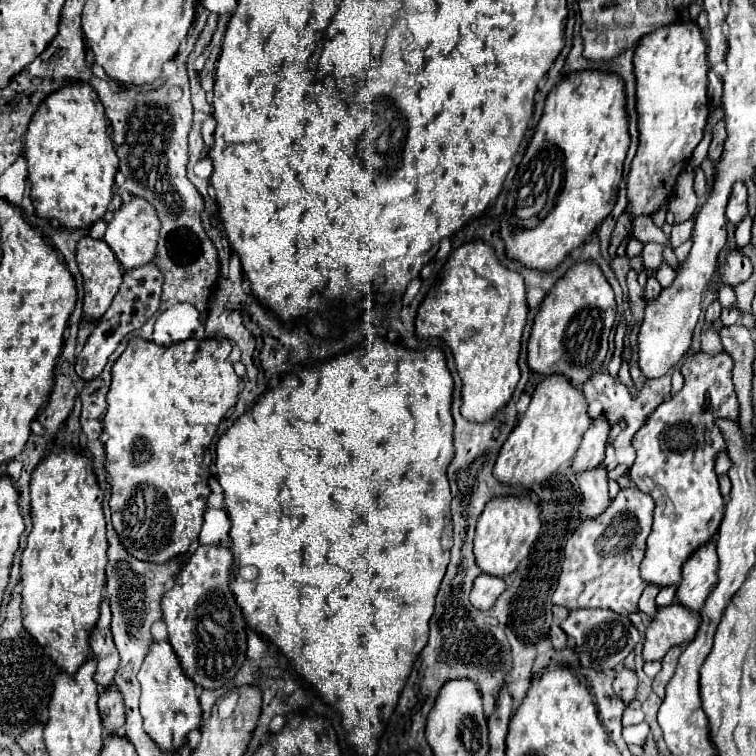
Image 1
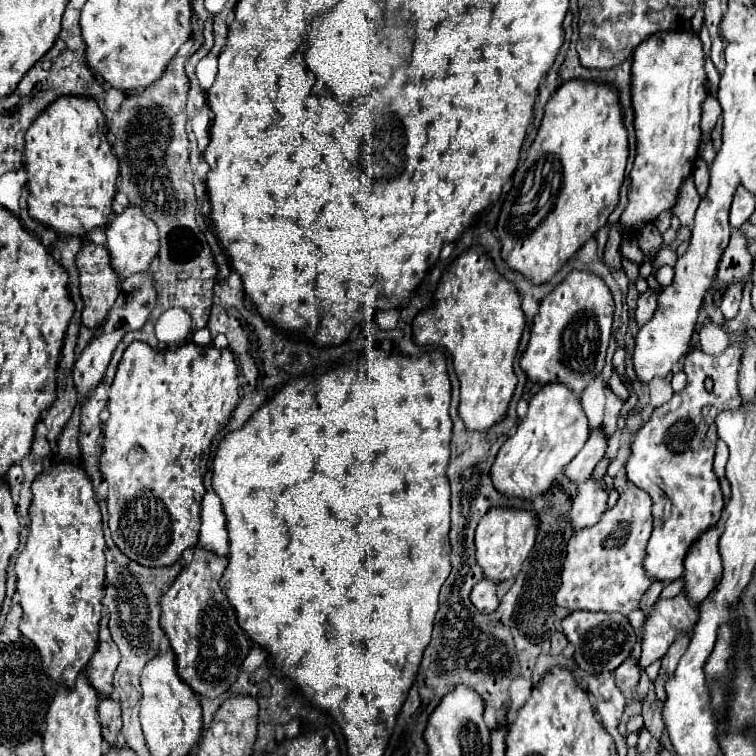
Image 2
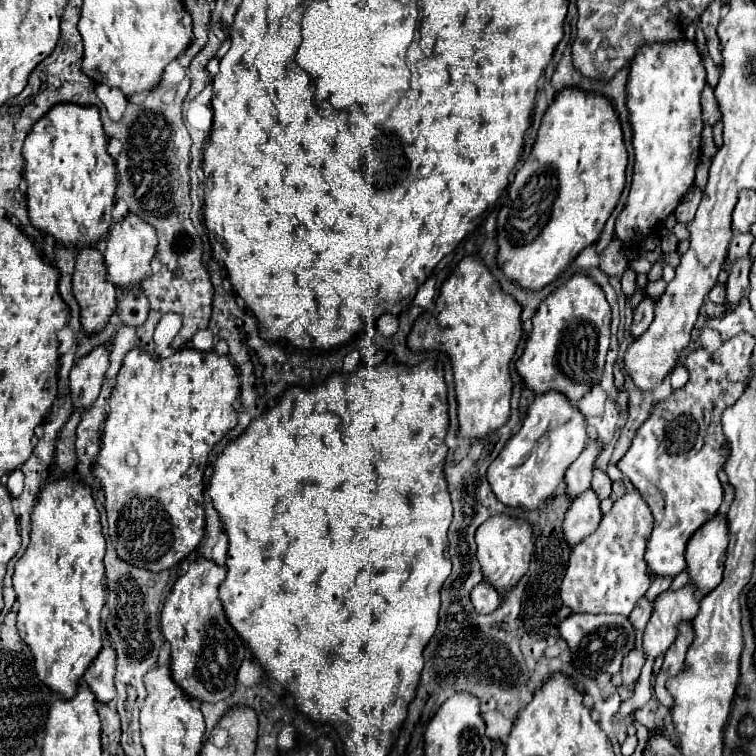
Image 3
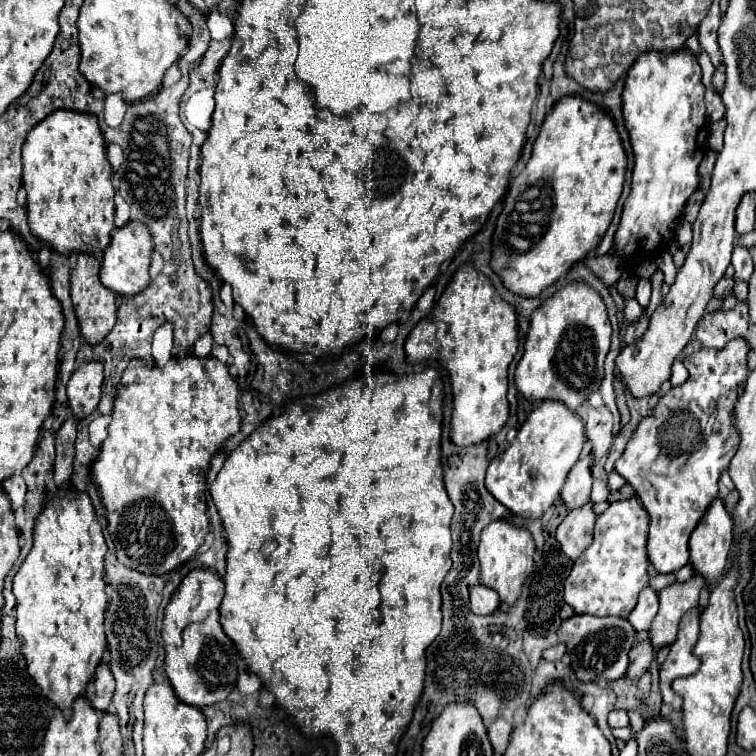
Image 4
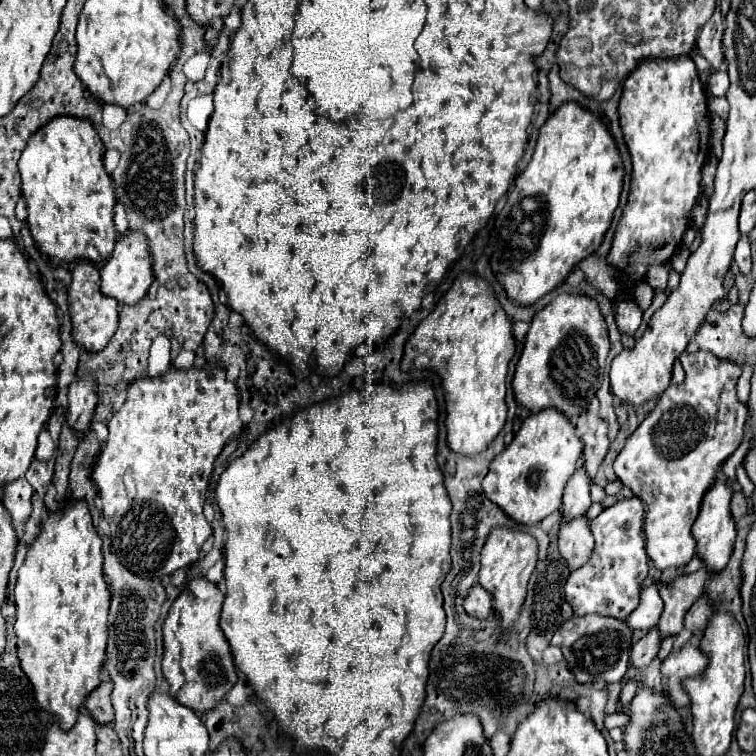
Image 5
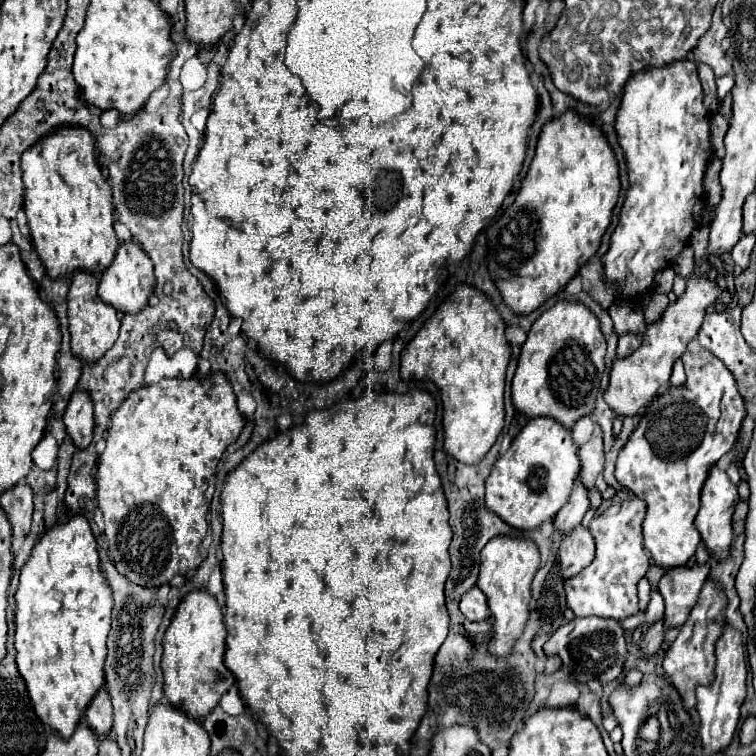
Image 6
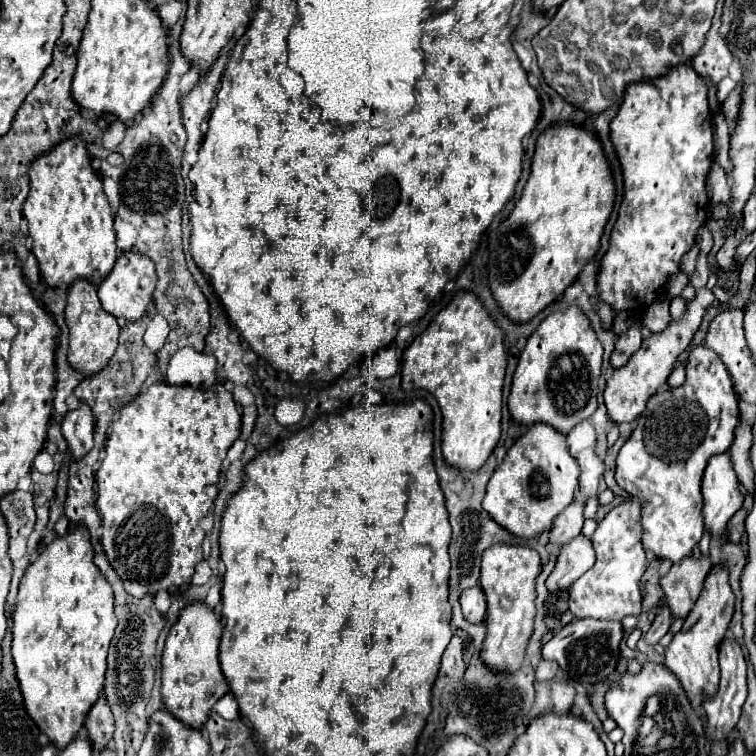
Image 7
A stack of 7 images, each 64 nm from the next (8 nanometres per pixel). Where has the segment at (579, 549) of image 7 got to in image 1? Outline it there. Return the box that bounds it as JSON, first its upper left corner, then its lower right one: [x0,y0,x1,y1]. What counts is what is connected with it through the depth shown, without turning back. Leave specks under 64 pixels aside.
[578,464,610,518]

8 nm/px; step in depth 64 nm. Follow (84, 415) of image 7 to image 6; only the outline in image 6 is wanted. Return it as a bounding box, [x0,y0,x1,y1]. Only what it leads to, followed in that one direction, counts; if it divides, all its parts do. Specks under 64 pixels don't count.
[64,390,94,448]

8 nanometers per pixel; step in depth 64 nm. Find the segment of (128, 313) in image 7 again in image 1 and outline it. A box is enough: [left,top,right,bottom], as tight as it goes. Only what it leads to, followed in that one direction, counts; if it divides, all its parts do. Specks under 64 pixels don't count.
[104,196,160,270]

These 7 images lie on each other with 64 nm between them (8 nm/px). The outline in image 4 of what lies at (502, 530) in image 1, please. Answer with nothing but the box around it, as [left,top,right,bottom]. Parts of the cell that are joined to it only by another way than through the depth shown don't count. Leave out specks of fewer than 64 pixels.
[478,520,534,604]

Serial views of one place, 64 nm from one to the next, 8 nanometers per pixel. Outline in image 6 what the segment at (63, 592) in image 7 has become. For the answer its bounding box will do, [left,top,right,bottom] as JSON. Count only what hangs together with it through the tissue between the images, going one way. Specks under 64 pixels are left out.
[16,512,112,738]

